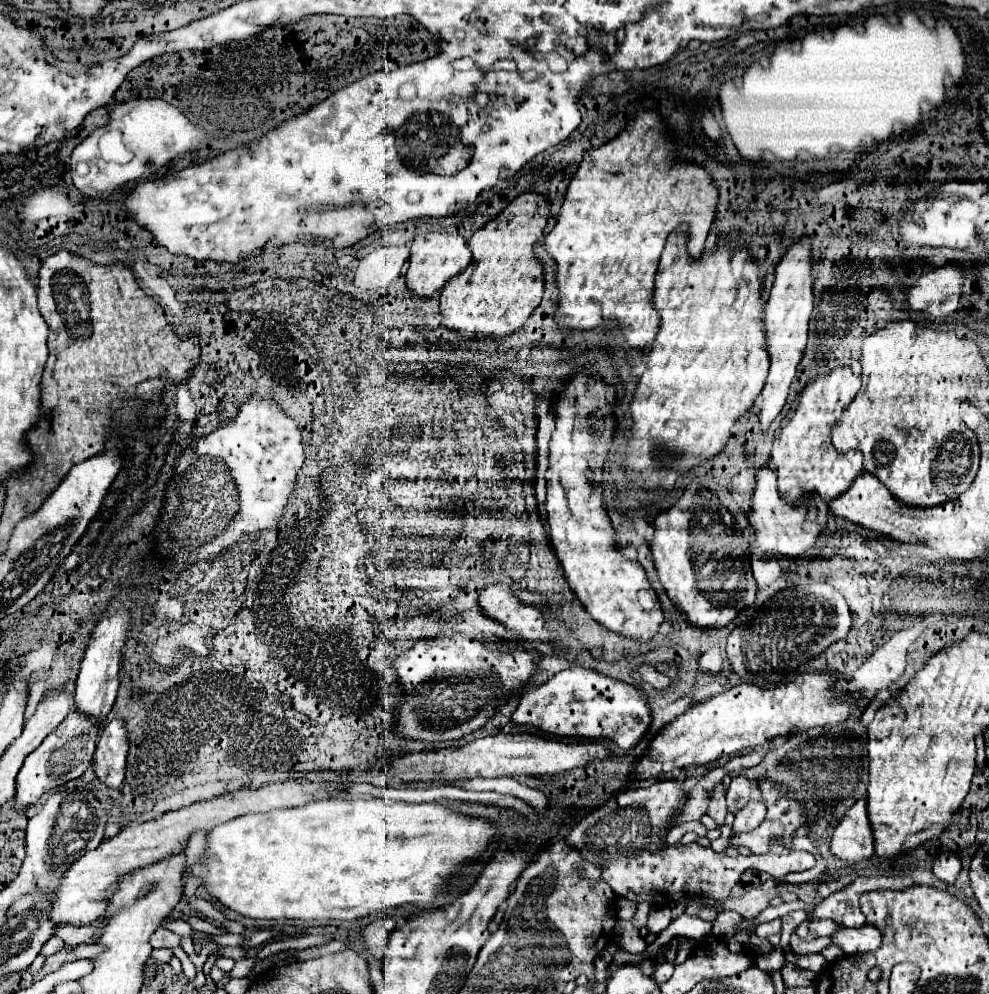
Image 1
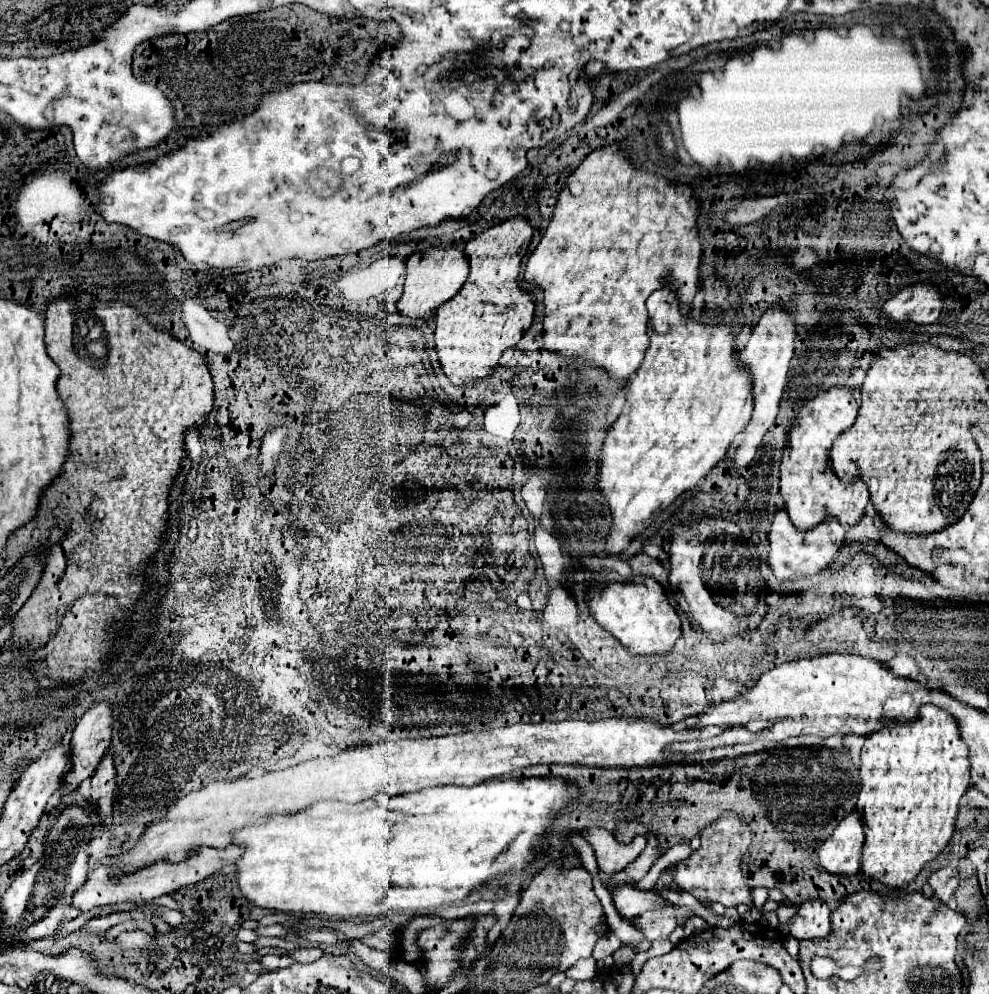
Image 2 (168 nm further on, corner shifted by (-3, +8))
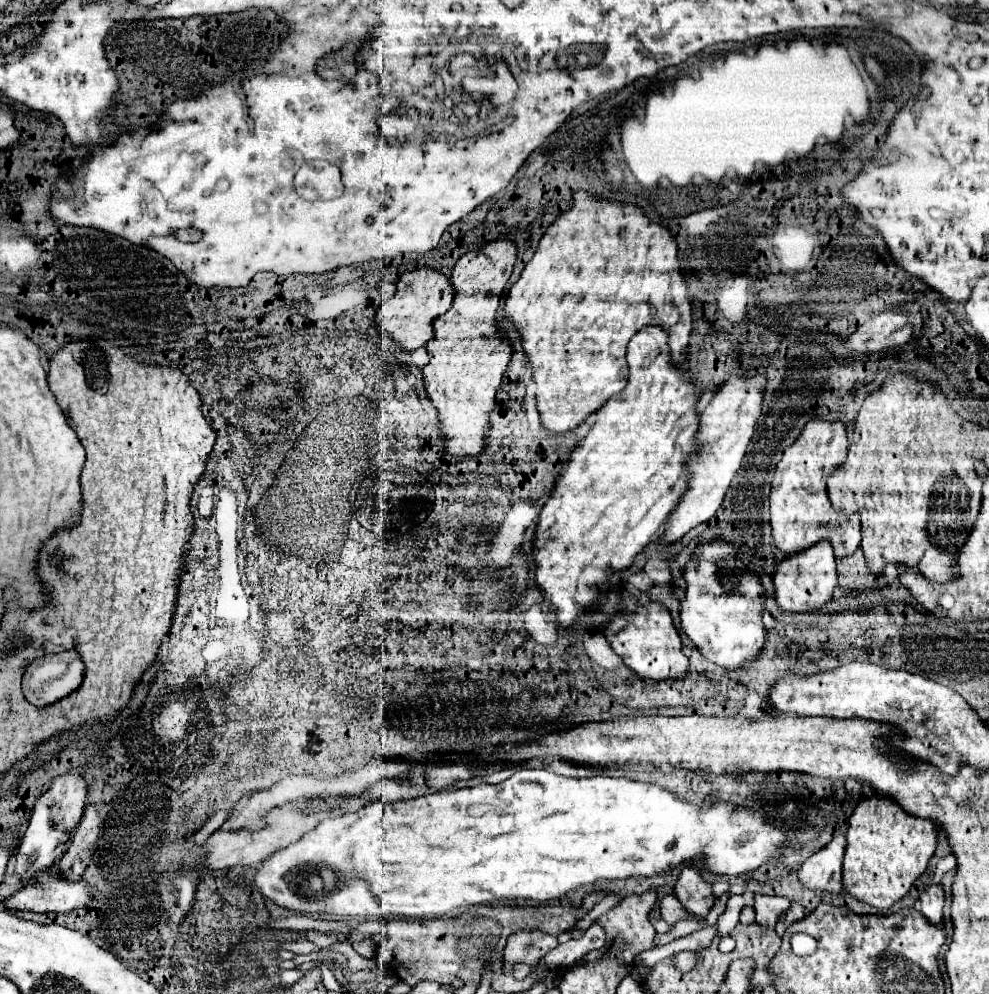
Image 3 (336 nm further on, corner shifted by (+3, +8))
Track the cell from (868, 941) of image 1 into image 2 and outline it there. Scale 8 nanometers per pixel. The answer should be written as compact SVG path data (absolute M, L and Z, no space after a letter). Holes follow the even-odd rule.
M809 899L801 905L797 917L783 927L795 939L825 939L831 935L829 907L823 907L821 899Z

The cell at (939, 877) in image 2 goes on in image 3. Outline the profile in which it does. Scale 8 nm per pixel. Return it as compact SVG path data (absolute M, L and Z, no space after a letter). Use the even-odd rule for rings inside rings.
M929 885L921 897L921 913L923 917L933 923L933 925L939 925L943 921L943 903L945 903L945 895L943 895L943 889L941 885Z

